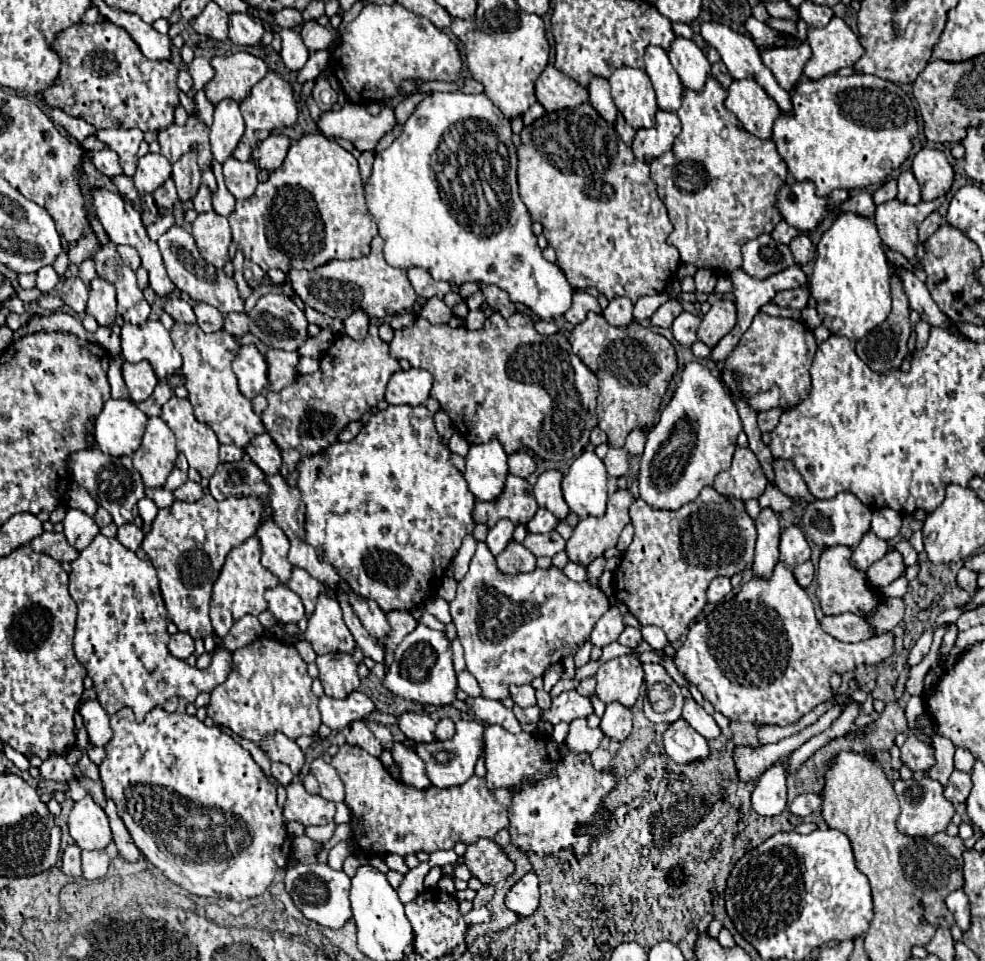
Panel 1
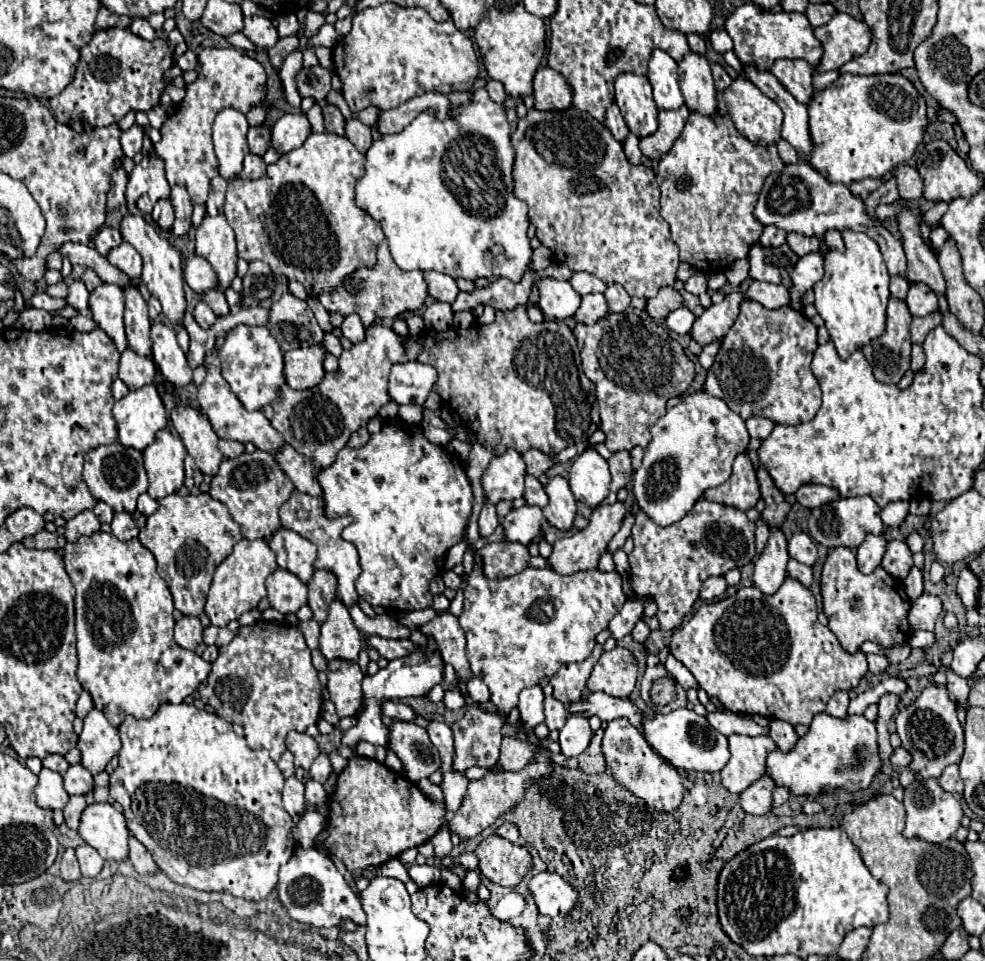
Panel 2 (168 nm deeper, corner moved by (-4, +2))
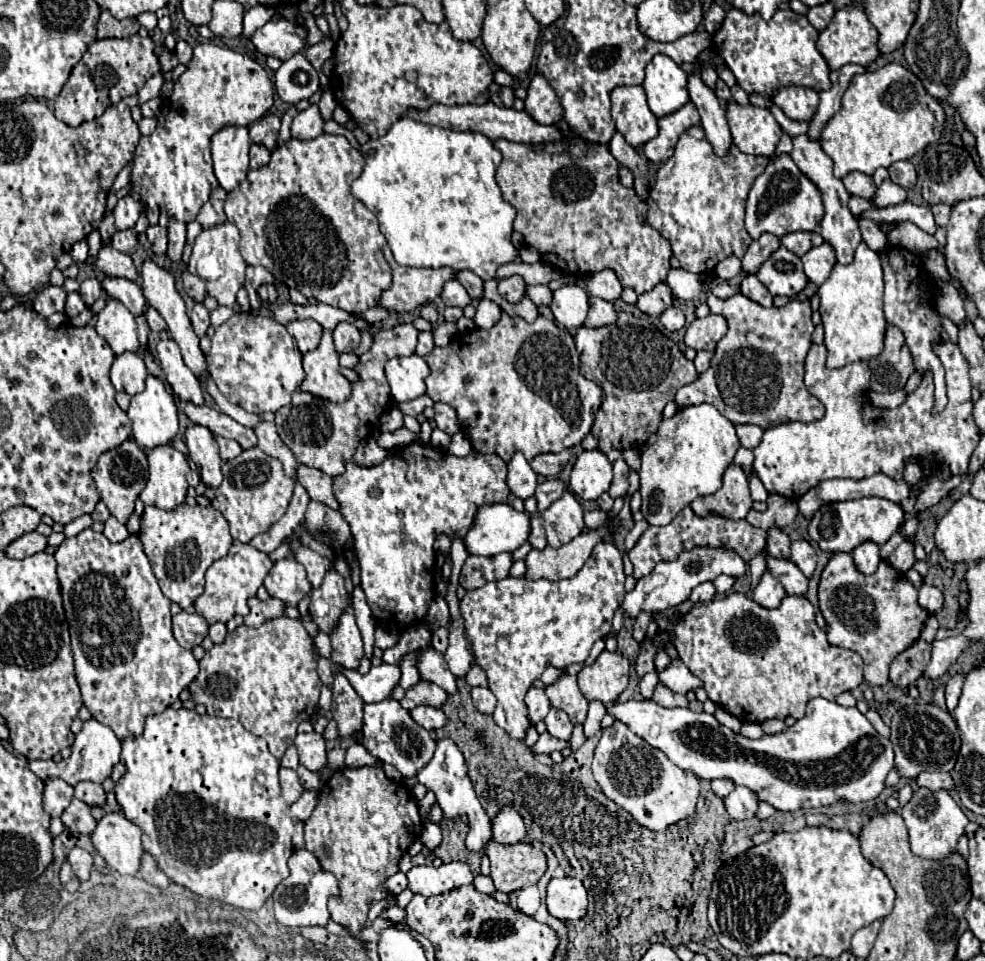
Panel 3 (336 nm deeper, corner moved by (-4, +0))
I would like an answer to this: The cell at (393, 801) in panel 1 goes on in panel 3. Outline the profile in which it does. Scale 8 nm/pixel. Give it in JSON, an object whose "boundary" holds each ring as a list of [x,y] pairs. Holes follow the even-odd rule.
{"boundary":[[[344,767],[336,771],[320,789],[320,803],[314,809],[312,817],[306,821],[304,839],[306,849],[312,851],[320,865],[326,871],[332,871],[340,883],[340,899],[332,899],[328,903],[330,915],[336,923],[344,925],[350,935],[360,937],[362,927],[366,925],[366,915],[372,903],[380,899],[390,899],[386,891],[380,889],[380,883],[386,881],[390,875],[398,873],[398,861],[408,851],[412,841],[420,837],[424,831],[424,821],[418,811],[418,801],[414,799],[412,791],[404,781],[392,781],[386,777],[382,767]]]}

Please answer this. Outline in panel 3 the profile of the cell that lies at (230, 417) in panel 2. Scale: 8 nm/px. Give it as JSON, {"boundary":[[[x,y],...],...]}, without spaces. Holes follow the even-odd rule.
{"boundary":[[[260,421],[256,427],[254,427],[254,433],[258,437],[258,447],[270,455],[270,457],[276,457],[282,461],[284,465],[284,473],[288,477],[294,477],[294,469],[296,469],[296,459],[292,455],[292,451],[282,443],[282,439],[278,437],[276,433],[276,425],[274,423],[268,423],[268,421]]]}

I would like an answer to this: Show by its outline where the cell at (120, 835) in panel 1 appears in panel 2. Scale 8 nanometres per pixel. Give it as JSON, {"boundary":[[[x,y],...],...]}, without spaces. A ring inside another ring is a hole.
{"boundary":[[[130,837],[130,863],[136,867],[140,875],[154,875],[158,871],[148,849],[134,837]]]}

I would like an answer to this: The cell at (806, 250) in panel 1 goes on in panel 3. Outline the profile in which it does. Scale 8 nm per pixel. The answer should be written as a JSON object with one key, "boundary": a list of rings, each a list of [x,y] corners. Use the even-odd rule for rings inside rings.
{"boundary":[[[806,231],[786,234],[780,241],[788,251],[792,251],[798,257],[802,257],[806,251],[810,251],[812,247],[819,246],[824,242],[819,233]]]}

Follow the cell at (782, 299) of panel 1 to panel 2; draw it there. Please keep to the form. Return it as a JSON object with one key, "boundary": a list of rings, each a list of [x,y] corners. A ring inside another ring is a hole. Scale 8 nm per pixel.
{"boundary":[[[750,281],[746,289],[746,297],[756,299],[766,309],[778,309],[790,303],[788,289],[784,289],[782,285],[772,285],[772,283],[762,283],[762,281]]]}

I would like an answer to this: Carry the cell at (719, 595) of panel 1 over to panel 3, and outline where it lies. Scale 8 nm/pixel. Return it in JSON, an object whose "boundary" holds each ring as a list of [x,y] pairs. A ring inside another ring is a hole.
{"boundary":[[[708,581],[708,583],[700,583],[700,587],[696,587],[692,591],[690,601],[692,603],[708,603],[708,601],[714,599],[714,595],[716,595],[716,587],[714,587],[712,581]]]}

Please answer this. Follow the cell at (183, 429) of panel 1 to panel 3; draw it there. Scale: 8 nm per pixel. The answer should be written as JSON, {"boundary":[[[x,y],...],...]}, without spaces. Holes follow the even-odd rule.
{"boundary":[[[188,425],[186,427],[186,445],[190,449],[190,457],[196,463],[200,477],[206,485],[218,487],[222,483],[222,471],[220,471],[220,453],[218,443],[214,435],[200,425]]]}

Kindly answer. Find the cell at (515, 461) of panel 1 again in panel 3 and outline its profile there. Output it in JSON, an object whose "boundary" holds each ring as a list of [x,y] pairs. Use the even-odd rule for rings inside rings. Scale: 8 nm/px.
{"boundary":[[[564,449],[560,453],[544,453],[544,455],[536,455],[532,461],[530,461],[530,467],[544,475],[544,477],[556,477],[564,467],[566,463],[570,461],[570,449]]]}

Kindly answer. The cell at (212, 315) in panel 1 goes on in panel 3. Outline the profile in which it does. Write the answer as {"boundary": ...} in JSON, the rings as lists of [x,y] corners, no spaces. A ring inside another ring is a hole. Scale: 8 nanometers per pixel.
{"boundary":[[[196,303],[194,309],[190,311],[190,321],[194,325],[194,331],[198,337],[206,335],[206,329],[210,327],[210,313],[202,303]]]}

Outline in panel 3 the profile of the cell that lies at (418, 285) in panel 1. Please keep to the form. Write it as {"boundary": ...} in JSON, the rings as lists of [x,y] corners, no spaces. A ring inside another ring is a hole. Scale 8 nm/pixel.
{"boundary":[[[450,279],[446,281],[444,289],[442,289],[442,301],[444,305],[456,305],[456,307],[466,307],[470,303],[470,297],[466,293],[466,289],[456,281],[456,279]]]}

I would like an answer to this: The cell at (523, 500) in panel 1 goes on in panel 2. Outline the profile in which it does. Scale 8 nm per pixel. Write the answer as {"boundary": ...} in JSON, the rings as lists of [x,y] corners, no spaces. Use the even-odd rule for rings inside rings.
{"boundary":[[[526,475],[526,493],[524,493],[528,505],[538,505],[538,507],[546,507],[548,505],[548,495],[544,491],[544,485],[534,477],[534,475]]]}

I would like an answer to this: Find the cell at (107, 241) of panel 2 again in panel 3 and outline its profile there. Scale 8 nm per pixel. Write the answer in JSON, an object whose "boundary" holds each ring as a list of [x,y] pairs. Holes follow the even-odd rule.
{"boundary":[[[142,215],[140,217],[140,221],[144,221],[144,223],[140,223],[140,227],[134,227],[134,229],[124,229],[124,231],[116,231],[114,233],[114,237],[112,237],[112,247],[116,249],[116,251],[122,251],[122,253],[132,253],[134,251],[134,247],[136,247],[136,233],[138,231],[146,231],[146,227],[148,227],[148,219]]]}

